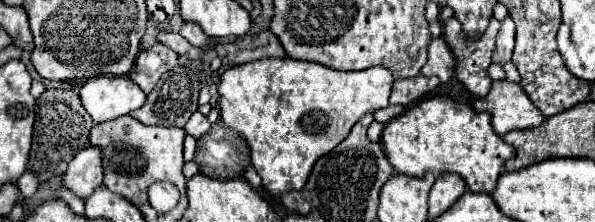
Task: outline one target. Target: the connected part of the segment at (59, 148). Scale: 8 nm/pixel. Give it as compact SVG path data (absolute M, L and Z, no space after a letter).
M46 89L36 101L36 123L30 151L30 171L40 173L40 181L48 181L56 175L64 175L72 157L88 145L88 133L94 121L80 105L80 95L72 89Z

